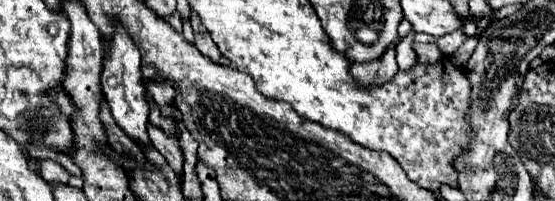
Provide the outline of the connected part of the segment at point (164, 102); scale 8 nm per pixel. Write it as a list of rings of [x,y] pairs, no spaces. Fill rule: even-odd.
[[[147,81],[147,83],[143,83],[143,85],[145,85],[147,93],[151,95],[151,99],[159,105],[159,109],[161,109],[163,115],[173,115],[173,117],[179,115],[179,111],[173,109],[173,95],[175,95],[175,89],[173,89],[173,85],[171,85],[169,81],[165,81],[165,83]]]

